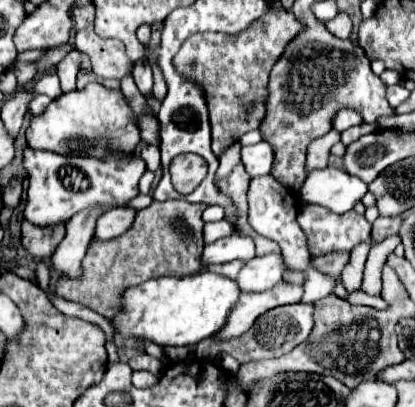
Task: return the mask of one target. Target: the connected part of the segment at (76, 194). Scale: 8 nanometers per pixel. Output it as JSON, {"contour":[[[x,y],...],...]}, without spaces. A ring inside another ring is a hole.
{"contour":[[[31,147],[23,149],[23,167],[29,177],[25,219],[37,227],[67,223],[75,213],[89,207],[121,207],[123,201],[139,195],[139,179],[145,173],[145,161],[137,155],[127,157],[73,157],[59,155],[51,151],[35,151]]]}

